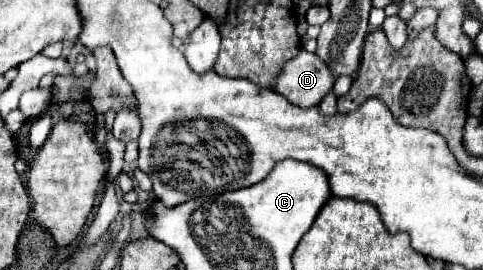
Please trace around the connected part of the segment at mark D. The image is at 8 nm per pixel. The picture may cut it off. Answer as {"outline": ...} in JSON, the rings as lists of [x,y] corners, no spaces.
{"outline":[[[301,49],[301,53],[297,57],[289,59],[281,67],[281,73],[275,79],[273,89],[277,93],[281,93],[287,101],[291,101],[299,107],[313,107],[313,105],[319,105],[321,99],[333,89],[333,83],[335,83],[335,77],[329,73],[329,67],[315,53],[309,53],[309,51]]]}

